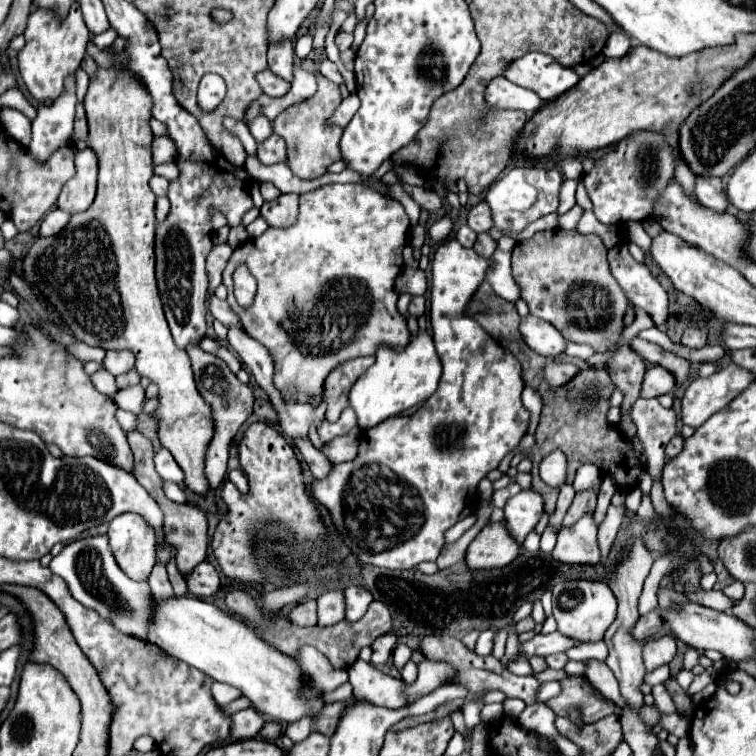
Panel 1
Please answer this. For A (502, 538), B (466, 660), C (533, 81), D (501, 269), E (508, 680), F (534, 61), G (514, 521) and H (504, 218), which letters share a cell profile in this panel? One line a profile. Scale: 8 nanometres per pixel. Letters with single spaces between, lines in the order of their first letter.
A
B E
C F
D
G
H

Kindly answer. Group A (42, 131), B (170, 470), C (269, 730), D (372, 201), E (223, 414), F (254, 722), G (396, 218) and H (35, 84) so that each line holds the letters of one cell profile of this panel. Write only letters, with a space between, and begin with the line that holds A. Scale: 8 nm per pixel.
A
B
C
D G
E
F
H

